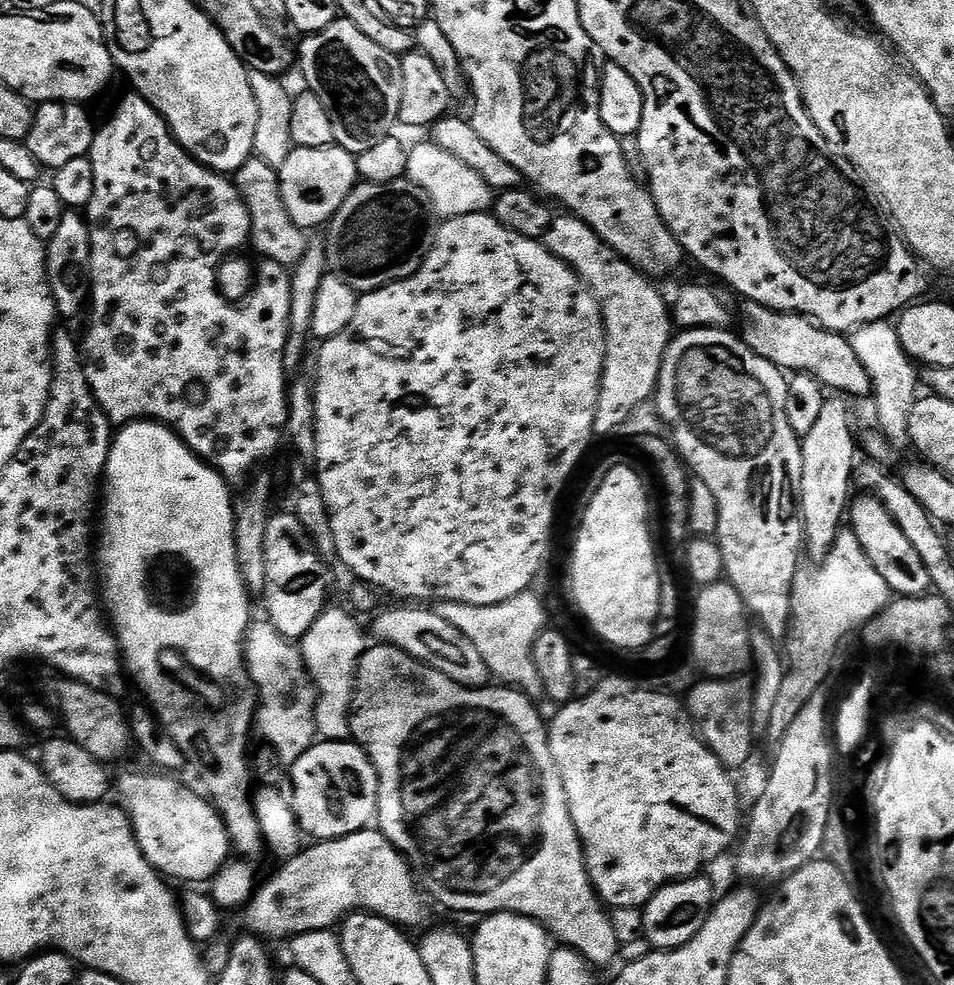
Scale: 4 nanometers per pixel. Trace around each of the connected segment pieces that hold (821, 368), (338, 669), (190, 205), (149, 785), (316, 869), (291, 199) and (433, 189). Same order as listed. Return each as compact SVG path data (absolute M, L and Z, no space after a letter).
M749 303L747 307L752 325L742 332L742 339L753 352L781 370L815 376L825 389L837 388L840 391L837 393L847 394L849 397L872 396L870 374L866 374L866 366L858 362L858 354L854 354L852 341L847 335L826 330L807 316L775 312L765 304Z
M325 609L314 626L300 641L303 660L314 682L317 694L316 702L316 727L317 733L325 740L331 742L343 742L351 739L351 708L355 699L356 670L358 663L367 651L368 642L364 640L364 634L359 624L344 610Z
M131 94L125 100L120 100L116 104L116 109L108 116L108 121L104 125L99 125L96 128L96 137L92 143L92 151L90 153L90 159L92 161L92 169L94 170L94 194L90 198L86 209L86 219L88 222L88 229L92 231L90 234L90 246L92 247L92 253L90 254L90 270L92 271L90 277L90 312L92 308L92 321L88 324L88 333L82 336L82 355L84 357L84 369L86 370L86 382L90 382L90 390L94 394L94 398L100 403L100 408L106 414L106 418L113 426L123 426L125 424L131 424L134 420L154 420L157 424L166 424L181 440L187 444L188 449L194 453L195 456L199 456L201 460L204 460L215 468L225 480L228 481L229 485L236 486L239 480L247 481L249 477L257 471L258 466L263 462L267 456L272 456L280 448L280 436L282 440L282 433L285 431L288 423L288 389L290 387L289 377L286 375L286 369L284 367L284 348L288 345L288 337L290 335L290 294L292 293L292 277L289 269L285 265L279 264L277 260L265 259L264 265L260 268L260 273L255 273L254 276L254 287L251 289L250 295L239 304L236 302L230 302L225 296L220 295L218 287L218 273L220 271L221 264L225 260L229 259L233 254L239 250L243 244L249 243L252 235L252 219L248 213L248 207L244 205L244 199L240 197L240 192L236 189L235 183L227 175L219 172L213 172L212 169L207 168L205 164L200 164L193 156L182 147L177 140L174 139L171 132L168 130L168 124L164 119L160 117L160 113L139 94Z
M124 772L120 781L115 781L114 788L120 791L119 803L126 809L128 818L132 822L132 832L136 835L136 845L161 876L176 880L204 880L211 881L212 877L228 863L234 849L228 839L228 831L224 819L219 812L203 795L183 788L176 780L171 780L171 775L156 774L160 776L147 776L144 772Z
M379 830L370 831L351 833L336 840L321 840L313 843L313 848L305 847L292 859L283 861L279 865L280 869L265 884L263 881L257 887L252 899L243 909L244 924L248 927L245 929L269 941L287 941L304 932L335 929L349 914L361 910L380 916L404 930L418 927L424 920L425 897L414 879L414 873L407 859L383 833Z
M339 146L331 148L297 148L293 147L284 160L284 165L279 168L280 193L282 202L290 214L290 218L302 230L327 225L335 216L336 211L344 205L346 198L352 193L358 183L356 174L356 156Z
M425 142L425 144L412 144L408 149L408 175L407 179L416 184L426 194L432 203L433 213L444 220L453 220L466 214L488 212L494 204L494 193L490 186L476 171L470 170L466 162L458 162L454 154L446 154L438 145Z

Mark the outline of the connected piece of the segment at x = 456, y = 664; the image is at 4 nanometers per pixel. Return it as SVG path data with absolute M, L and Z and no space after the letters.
M400 606L404 608L388 608L385 612L375 613L376 621L372 624L372 632L377 641L393 644L401 648L406 654L410 654L415 660L429 664L431 668L437 668L442 674L446 674L454 682L470 688L479 688L487 685L490 673L486 662L482 662L482 654L474 650L474 642L466 638L450 622L438 618L435 610L426 609L424 606Z

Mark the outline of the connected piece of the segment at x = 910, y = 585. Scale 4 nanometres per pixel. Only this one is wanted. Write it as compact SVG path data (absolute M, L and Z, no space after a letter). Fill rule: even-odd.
M860 494L851 501L846 512L846 520L850 529L857 535L862 550L866 552L870 563L882 576L892 594L902 596L927 596L932 588L930 570L926 570L926 562L922 562L918 550L914 550L914 542L902 534L902 526L890 518L890 512L876 496Z

